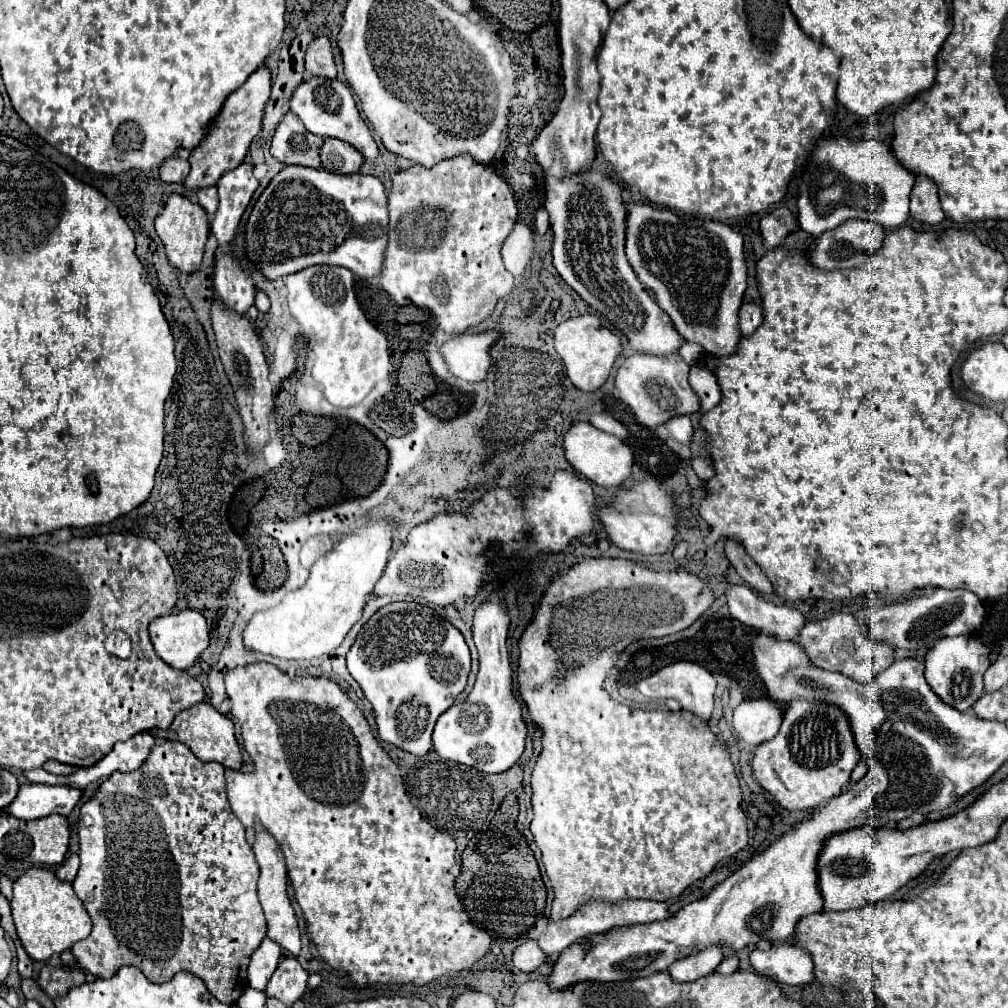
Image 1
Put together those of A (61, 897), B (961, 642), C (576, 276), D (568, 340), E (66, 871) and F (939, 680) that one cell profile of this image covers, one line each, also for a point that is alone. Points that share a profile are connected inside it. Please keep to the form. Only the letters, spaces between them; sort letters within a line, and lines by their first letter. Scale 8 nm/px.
A
B F
C
D
E

